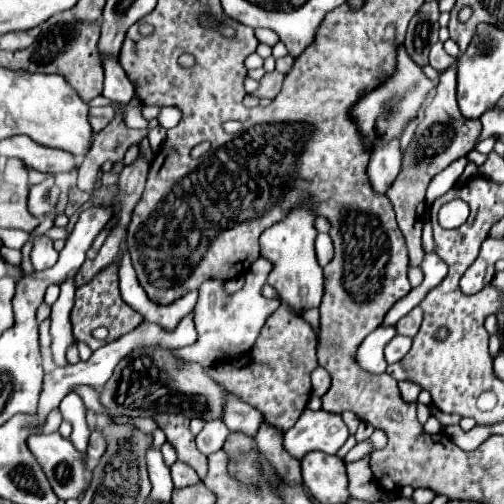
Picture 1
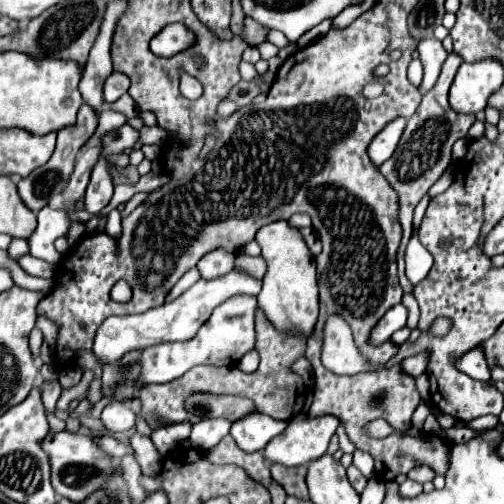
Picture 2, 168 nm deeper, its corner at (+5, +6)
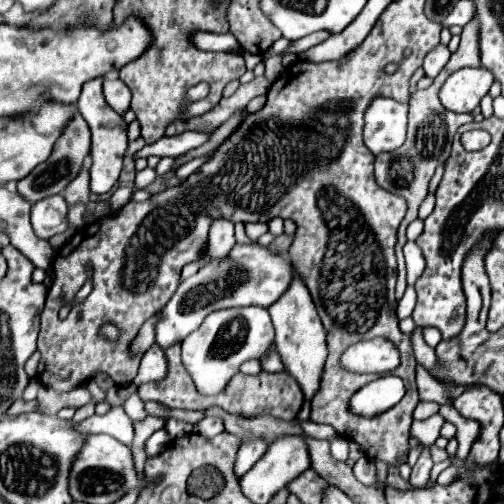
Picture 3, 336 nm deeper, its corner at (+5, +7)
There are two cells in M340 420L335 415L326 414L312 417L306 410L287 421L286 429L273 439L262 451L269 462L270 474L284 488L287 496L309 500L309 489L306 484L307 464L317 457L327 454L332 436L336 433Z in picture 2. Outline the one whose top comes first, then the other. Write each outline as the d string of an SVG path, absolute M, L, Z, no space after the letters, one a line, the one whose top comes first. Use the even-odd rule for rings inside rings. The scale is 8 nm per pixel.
M306 410L287 421L286 429L273 439L262 451L269 464L282 464L285 467L307 465L317 457L327 454L332 436L336 433L340 420L335 415L326 414L312 417Z
M269 464L270 474L284 488L287 496L309 500L309 489L306 484L307 465L285 467L282 464Z

